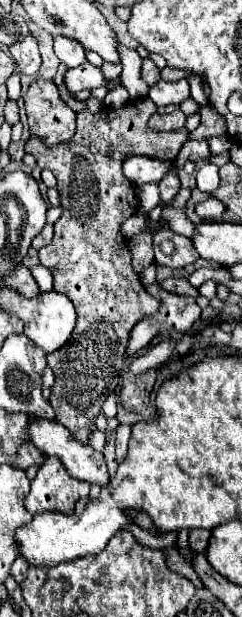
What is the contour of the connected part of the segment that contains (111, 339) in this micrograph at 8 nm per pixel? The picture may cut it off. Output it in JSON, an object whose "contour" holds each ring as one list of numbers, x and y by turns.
{"contour":[[138,98,130,100,120,110,108,110,96,118,96,114,90,114,90,110,82,110,76,114,76,134,68,144,58,144,54,148,46,148,40,138,28,138,26,152,36,158,36,164,40,168,52,170,52,174,58,180,60,200,64,206,62,218,54,224,54,238,48,246,38,250,40,262,52,272,54,276,54,290,64,294,72,300,76,312,78,312,78,324,72,334,72,342,64,346,64,350,58,350,56,354,48,356,48,366,52,368,56,382,52,386,50,404,56,412,56,420,62,422,72,436,80,444,88,444,92,432,96,430,94,420,102,412,104,400,116,390,120,382,120,370,124,364,128,334,134,328,136,322,142,318,148,318,158,312,160,300,152,298,140,278,132,272,130,266,130,250,126,246,124,236,120,236,120,226,126,218,130,218,136,212,136,188,124,178,122,174,122,160,132,154,142,156,170,156,176,158,184,142,188,140,188,132,154,132,148,128,148,118,156,112,156,104,150,98]]}

